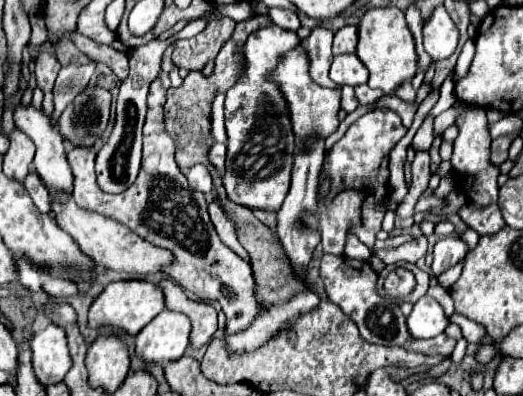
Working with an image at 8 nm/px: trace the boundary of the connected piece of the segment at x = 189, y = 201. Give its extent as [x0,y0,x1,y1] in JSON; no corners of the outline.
[67,78,269,336]

